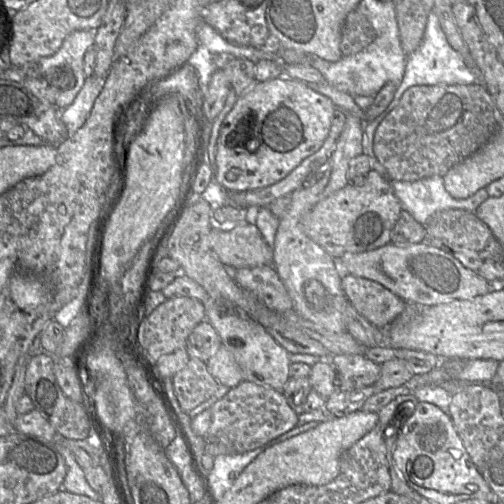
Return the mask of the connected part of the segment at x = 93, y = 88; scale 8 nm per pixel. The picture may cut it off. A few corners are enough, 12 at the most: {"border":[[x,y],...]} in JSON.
{"border":[[89,76],[73,102],[60,110],[72,136],[83,126],[103,86]]}

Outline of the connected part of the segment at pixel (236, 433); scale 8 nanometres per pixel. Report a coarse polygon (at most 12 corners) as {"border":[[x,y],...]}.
{"border":[[243,380],[211,407],[205,453],[244,453],[298,425],[283,392]]}

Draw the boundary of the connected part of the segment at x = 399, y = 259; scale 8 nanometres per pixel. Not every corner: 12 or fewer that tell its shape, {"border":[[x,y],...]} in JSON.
{"border":[[427,241],[348,252],[342,273],[418,307],[492,289]]}

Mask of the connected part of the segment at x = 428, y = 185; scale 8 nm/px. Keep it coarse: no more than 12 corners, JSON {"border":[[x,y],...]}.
{"border":[[439,175],[412,182],[391,180],[403,211],[423,225],[439,210],[475,212],[486,187],[453,198]]}

